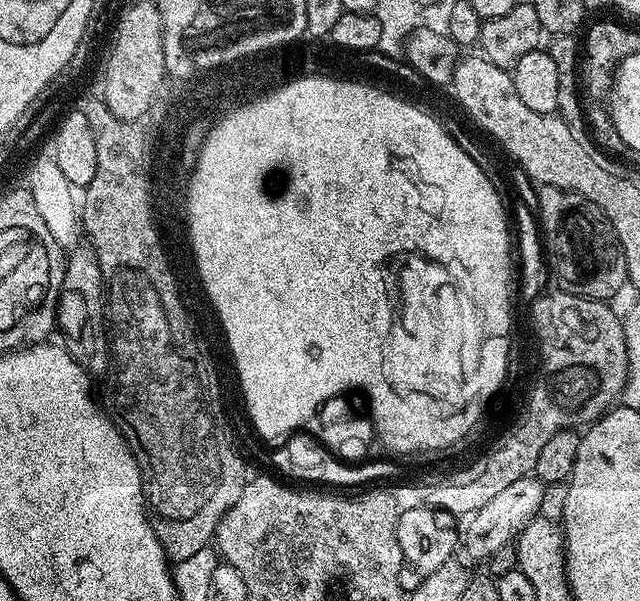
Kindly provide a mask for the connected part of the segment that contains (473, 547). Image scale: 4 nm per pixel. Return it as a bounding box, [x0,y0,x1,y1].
[461,477,545,563]

